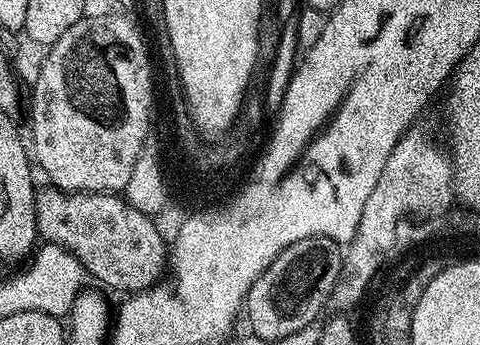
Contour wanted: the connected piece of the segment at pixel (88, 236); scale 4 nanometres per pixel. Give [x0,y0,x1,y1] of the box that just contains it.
[35,187,167,295]

